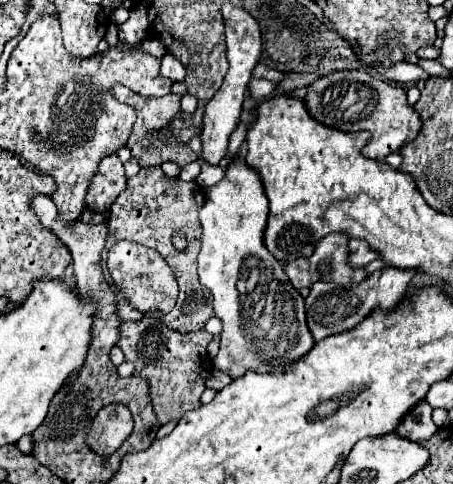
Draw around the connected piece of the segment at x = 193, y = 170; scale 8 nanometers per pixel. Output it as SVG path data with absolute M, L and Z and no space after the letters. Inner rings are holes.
M193 161L193 163L189 163L189 165L185 165L181 169L179 179L183 179L183 181L195 181L199 173L201 173L201 165L199 165L199 161Z

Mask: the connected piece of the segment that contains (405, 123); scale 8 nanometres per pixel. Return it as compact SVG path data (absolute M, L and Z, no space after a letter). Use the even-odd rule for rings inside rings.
M359 69L335 71L315 79L311 85L307 85L307 95L303 97L303 103L315 121L331 129L339 131L367 129L371 133L371 141L363 147L361 153L377 161L385 159L393 151L399 151L399 147L407 139L413 139L413 135L417 135L421 127L419 115L407 103L405 89L399 89L399 85L373 77ZM361 113L365 113L365 121L359 121Z

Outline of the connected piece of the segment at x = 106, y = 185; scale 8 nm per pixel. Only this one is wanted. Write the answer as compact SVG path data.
M117 155L105 157L99 163L97 173L89 181L89 189L87 189L87 197L85 197L87 207L93 211L99 211L99 213L107 213L109 207L113 205L113 201L117 199L117 195L123 191L125 181L127 181L127 177L125 177L121 159Z

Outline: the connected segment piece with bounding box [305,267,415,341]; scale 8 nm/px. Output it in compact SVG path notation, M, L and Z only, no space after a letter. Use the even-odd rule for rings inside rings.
M383 267L381 271L371 273L363 283L359 285L335 285L335 283L315 283L311 287L309 297L305 299L305 311L307 311L307 325L315 341L321 341L329 335L353 329L357 323L361 323L375 307L391 309L399 303L403 297L409 281L413 279L415 269L397 269L397 267Z

